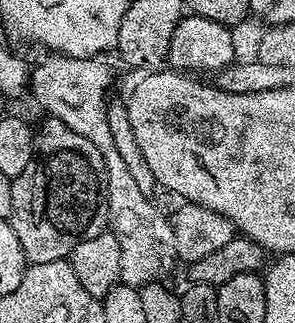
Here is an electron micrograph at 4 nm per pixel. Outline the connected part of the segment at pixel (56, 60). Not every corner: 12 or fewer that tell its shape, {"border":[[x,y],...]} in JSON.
{"border":[[43,53],[29,91],[101,153],[119,283],[177,264],[170,218],[113,145],[112,72],[98,58]]}

